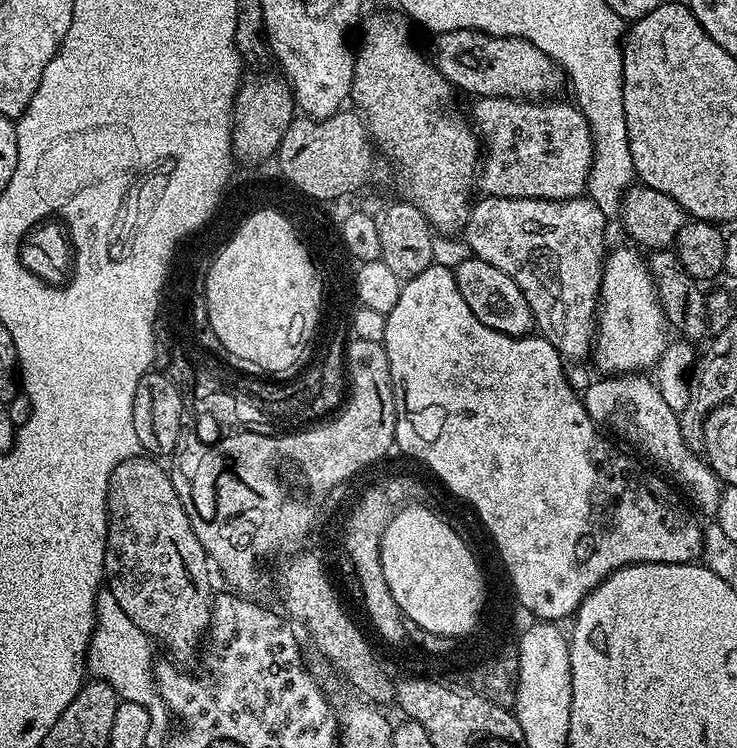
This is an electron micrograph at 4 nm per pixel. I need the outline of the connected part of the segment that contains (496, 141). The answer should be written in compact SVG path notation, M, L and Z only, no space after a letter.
M486 96L473 103L470 118L484 149L478 184L485 195L539 200L573 200L575 196L585 195L592 169L592 131L575 103L559 104L558 101L556 98L541 102Z

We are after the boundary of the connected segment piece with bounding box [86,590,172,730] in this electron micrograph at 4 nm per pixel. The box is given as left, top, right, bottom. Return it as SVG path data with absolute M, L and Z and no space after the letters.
M101 591L96 597L97 624L88 644L88 658L86 668L93 679L107 681L116 689L117 697L122 701L134 702L142 705L150 714L153 729L160 730L172 722L172 715L168 711L165 699L158 690L155 665L156 658L151 637L127 617L118 606L112 592Z

